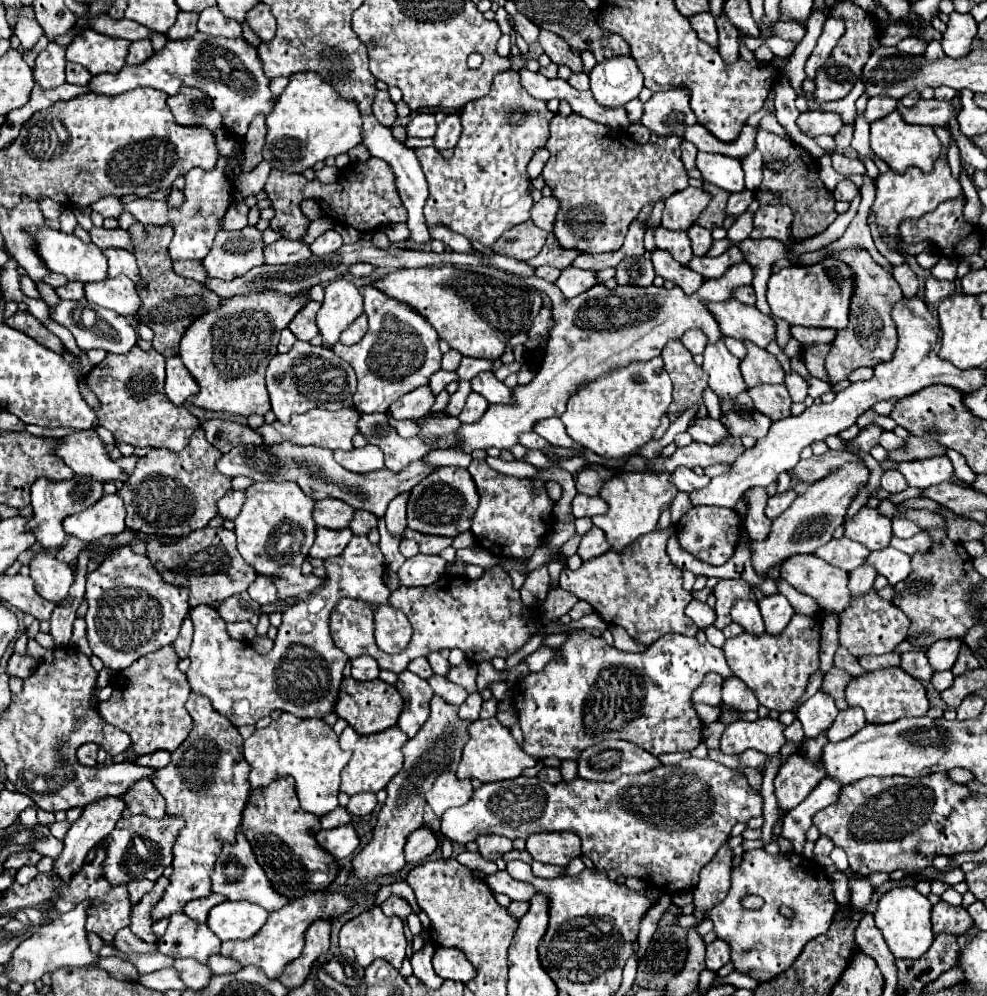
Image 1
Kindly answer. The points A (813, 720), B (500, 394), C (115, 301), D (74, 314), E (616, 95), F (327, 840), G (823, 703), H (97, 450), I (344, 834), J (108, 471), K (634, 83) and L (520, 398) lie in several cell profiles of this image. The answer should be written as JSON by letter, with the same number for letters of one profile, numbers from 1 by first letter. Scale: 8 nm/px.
{"A":1,"B":2,"C":3,"D":4,"E":5,"F":6,"G":1,"H":7,"I":6,"J":7,"K":5,"L":8}

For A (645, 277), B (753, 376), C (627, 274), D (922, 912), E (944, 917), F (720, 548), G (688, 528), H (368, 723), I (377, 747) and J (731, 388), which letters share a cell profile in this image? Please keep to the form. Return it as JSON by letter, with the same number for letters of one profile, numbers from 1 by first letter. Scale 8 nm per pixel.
{"A":1,"B":2,"C":1,"D":3,"E":4,"F":5,"G":5,"H":6,"I":7,"J":8}

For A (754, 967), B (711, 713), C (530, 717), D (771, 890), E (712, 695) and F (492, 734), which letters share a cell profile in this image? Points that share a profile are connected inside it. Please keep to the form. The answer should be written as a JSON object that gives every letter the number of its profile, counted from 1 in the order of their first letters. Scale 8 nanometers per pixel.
{"A":1,"B":2,"C":3,"D":1,"E":4,"F":5}

